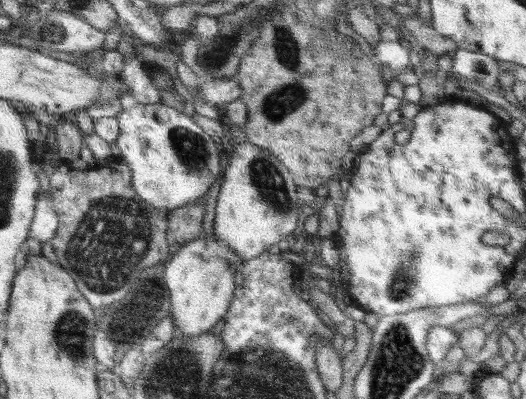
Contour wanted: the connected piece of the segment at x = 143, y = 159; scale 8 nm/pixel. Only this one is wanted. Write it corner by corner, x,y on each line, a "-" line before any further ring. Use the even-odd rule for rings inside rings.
161,102
153,104
137,103
130,110
121,111
115,120
120,126
119,136
115,144
120,156
131,170
131,182
137,196
142,198
152,208
157,210
175,210
187,204
201,200
209,188
224,176
221,171
221,156
211,136
207,135
193,117
183,113
183,110
167,106

